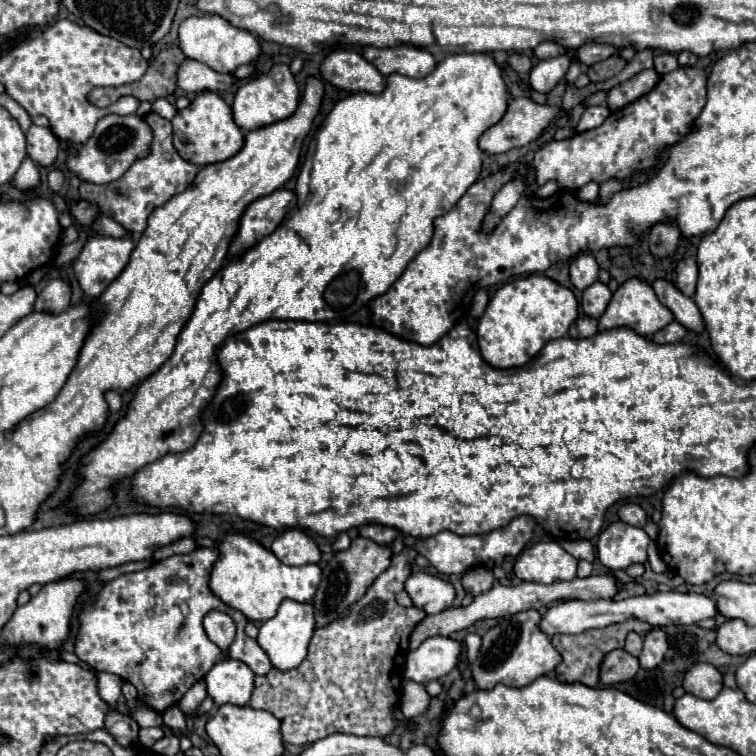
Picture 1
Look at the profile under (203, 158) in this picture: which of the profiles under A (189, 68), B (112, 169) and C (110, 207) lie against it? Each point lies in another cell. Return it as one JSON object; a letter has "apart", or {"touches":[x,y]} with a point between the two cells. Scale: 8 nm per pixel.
{"A":{"touches":[209,90]},"B":"apart","C":{"touches":[177,150]}}

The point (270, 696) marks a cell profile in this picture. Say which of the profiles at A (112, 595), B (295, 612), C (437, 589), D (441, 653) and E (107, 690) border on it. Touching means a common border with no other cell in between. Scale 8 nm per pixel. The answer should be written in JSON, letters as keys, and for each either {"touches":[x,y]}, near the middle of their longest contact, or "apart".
{"A":{"touches":[264,673]},"B":{"touches":[301,662]},"C":{"touches":[420,609]},"D":{"touches":[404,663]},"E":"apart"}

